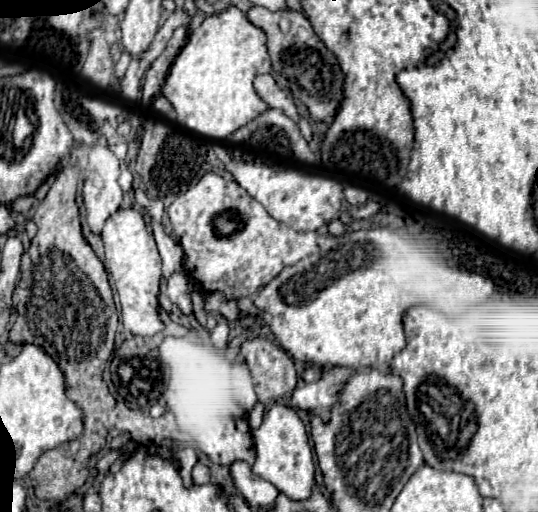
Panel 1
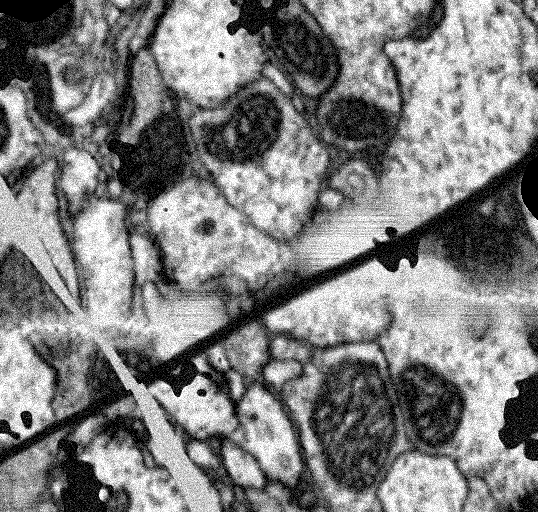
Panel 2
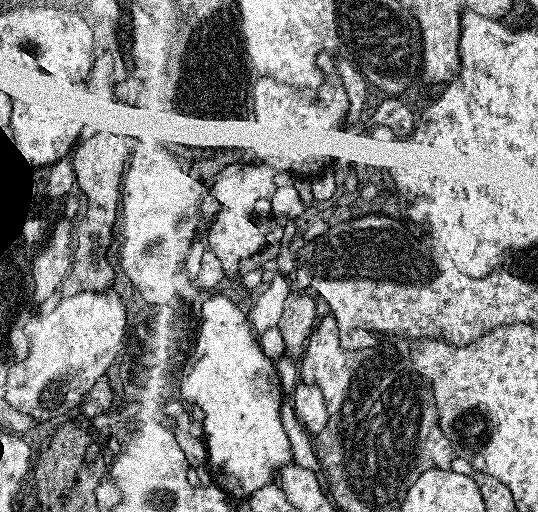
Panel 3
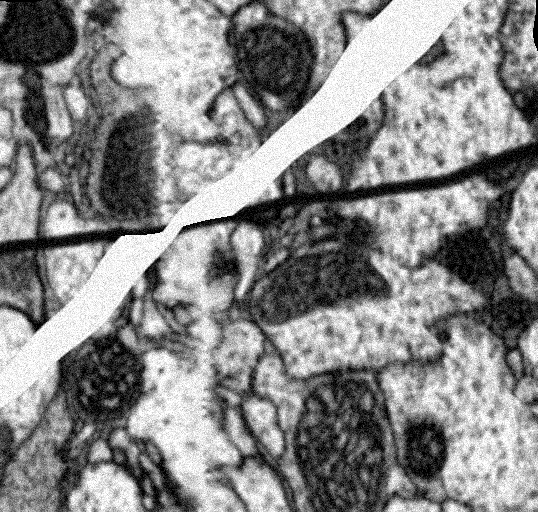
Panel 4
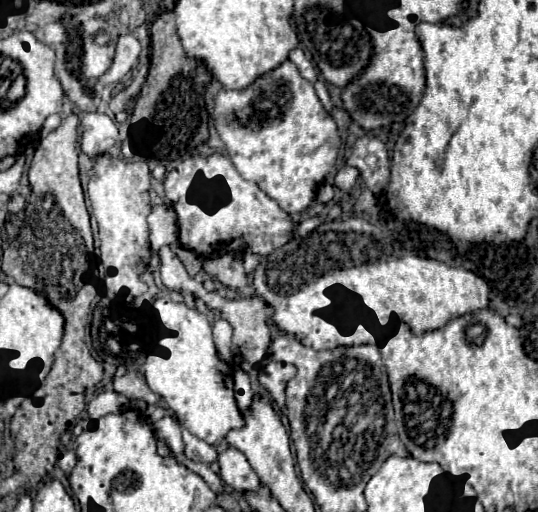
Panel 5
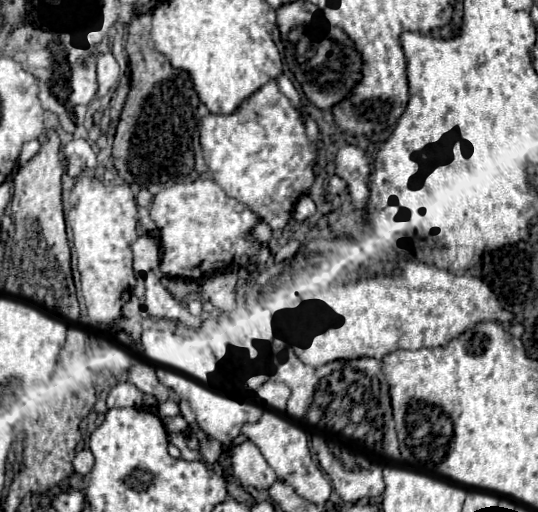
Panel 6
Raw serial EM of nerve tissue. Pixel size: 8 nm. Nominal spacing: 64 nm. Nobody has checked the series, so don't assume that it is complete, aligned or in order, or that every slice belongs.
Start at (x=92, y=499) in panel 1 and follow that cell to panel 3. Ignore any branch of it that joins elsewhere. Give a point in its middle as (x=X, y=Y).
(x=108, y=494)

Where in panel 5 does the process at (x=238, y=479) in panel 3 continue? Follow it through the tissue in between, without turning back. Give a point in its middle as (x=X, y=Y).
(x=184, y=367)

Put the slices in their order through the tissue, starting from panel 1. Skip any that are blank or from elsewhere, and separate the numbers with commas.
1, 2, 5, 6, 4, 3

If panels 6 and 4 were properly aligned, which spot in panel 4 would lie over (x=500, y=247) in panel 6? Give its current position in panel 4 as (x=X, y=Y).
(x=457, y=233)

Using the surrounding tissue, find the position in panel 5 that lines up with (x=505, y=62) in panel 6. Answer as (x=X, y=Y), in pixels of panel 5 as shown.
(x=523, y=58)

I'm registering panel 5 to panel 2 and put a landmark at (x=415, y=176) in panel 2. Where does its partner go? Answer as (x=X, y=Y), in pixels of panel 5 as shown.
(x=428, y=157)

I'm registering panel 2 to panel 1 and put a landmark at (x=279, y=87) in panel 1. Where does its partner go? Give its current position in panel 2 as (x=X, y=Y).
(x=265, y=53)

